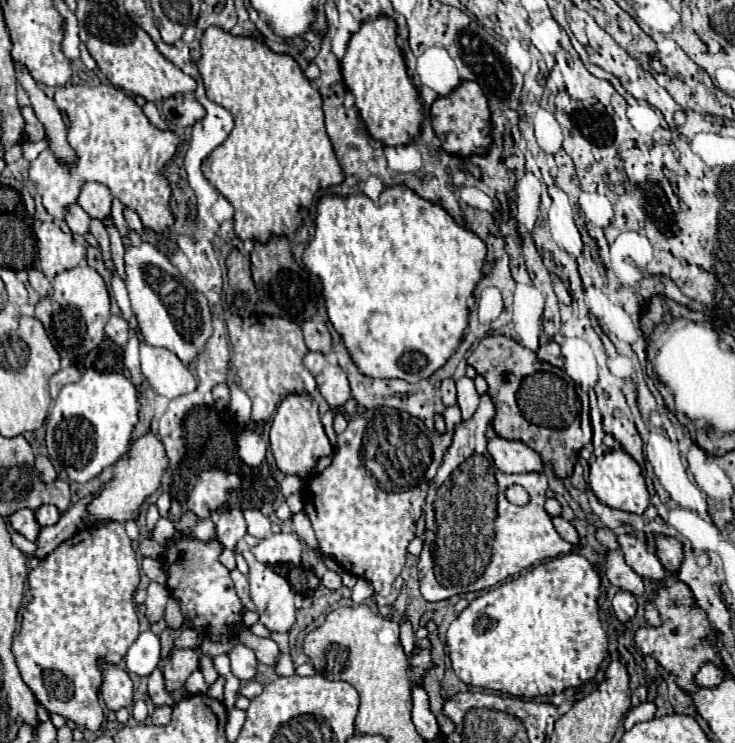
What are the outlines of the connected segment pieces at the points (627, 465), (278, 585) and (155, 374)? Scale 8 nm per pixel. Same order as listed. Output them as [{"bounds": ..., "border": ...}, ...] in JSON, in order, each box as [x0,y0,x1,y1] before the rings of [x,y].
[{"bounds":[589,450,649,514],"border":[[[607,450],[601,454],[595,454],[589,460],[591,466],[591,474],[589,474],[589,484],[593,494],[599,498],[599,502],[611,506],[611,508],[619,508],[625,512],[633,512],[633,514],[643,514],[649,506],[649,492],[645,486],[645,478],[641,474],[641,466],[625,452],[625,450]]]},{"bounds":[243,552,295,632],"border":[[[243,552],[249,566],[251,600],[257,604],[259,622],[271,632],[289,632],[295,624],[295,591],[288,580],[273,572],[269,566],[258,562],[249,552]]]},{"bounds":[141,344,195,398],"border":[[[141,344],[141,372],[151,384],[155,394],[177,398],[195,390],[195,376],[191,370],[169,350]]]}]

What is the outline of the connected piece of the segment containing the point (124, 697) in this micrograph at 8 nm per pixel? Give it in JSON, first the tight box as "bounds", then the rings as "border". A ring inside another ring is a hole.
{"bounds":[99,658,133,710],"border":[[[99,658],[99,670],[103,676],[101,696],[107,708],[109,710],[129,708],[133,704],[133,682],[129,674],[119,666],[105,662],[103,658]]]}

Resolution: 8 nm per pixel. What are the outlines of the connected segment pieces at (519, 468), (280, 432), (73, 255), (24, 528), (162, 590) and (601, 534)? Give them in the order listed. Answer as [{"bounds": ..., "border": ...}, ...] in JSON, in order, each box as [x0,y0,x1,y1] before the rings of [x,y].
[{"bounds":[487,436,543,474],"border":[[[495,436],[489,440],[487,448],[495,460],[495,466],[505,474],[543,472],[541,456],[523,442],[505,440],[501,436]]]},{"bounds":[271,394,333,478],"border":[[[289,394],[287,398],[283,398],[271,426],[271,452],[281,472],[295,474],[299,478],[309,476],[315,470],[319,458],[329,456],[333,452],[329,438],[323,430],[323,424],[319,420],[315,400],[311,400],[309,396],[299,396],[299,394]]]},{"bounds":[37,222,85,280],"border":[[[43,222],[39,226],[37,250],[39,250],[39,266],[49,280],[55,274],[75,268],[85,260],[85,248],[79,246],[77,252],[77,242],[73,240],[73,236],[63,232],[55,222]]]},{"bounds":[11,508,41,542],"border":[[[23,508],[23,510],[15,512],[15,514],[11,516],[11,524],[13,524],[13,528],[19,530],[27,540],[37,542],[37,536],[39,536],[41,526],[37,524],[35,514],[33,514],[29,508]]]},{"bounds":[145,582,167,622],"border":[[[149,582],[149,588],[147,588],[147,600],[145,600],[147,620],[149,622],[159,622],[163,618],[163,612],[165,612],[165,604],[167,604],[167,588],[157,584],[157,582]]]},{"bounds":[595,528,619,550],"border":[[[601,528],[601,530],[597,530],[597,532],[595,532],[595,538],[597,538],[599,544],[605,546],[607,550],[617,550],[617,548],[619,548],[617,538],[615,538],[615,534],[613,534],[609,528]]]}]

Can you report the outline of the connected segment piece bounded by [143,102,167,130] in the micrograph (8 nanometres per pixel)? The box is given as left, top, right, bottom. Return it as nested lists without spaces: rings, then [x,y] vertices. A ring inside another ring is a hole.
[[[145,102],[143,112],[145,112],[145,116],[147,116],[155,126],[159,126],[159,128],[167,130],[167,122],[161,118],[161,114],[159,114],[159,110],[157,110],[157,106],[155,106],[153,102]]]

